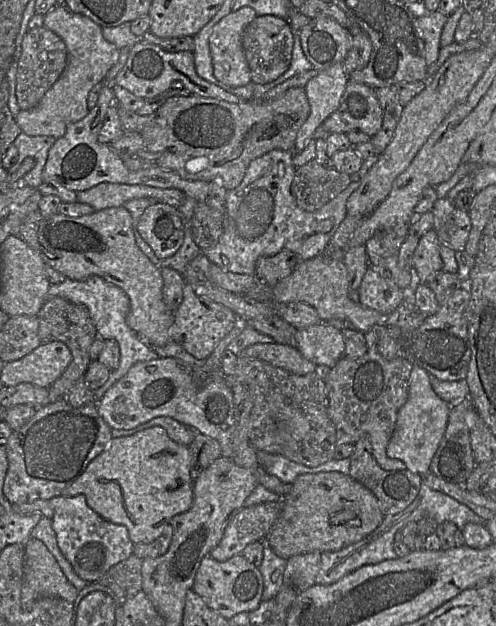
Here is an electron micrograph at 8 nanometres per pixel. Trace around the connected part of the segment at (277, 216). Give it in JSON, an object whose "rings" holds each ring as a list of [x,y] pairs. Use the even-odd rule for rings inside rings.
{"rings":[[[272,150],[249,164],[241,183],[236,188],[227,191],[223,233],[218,243],[209,250],[201,250],[192,237],[192,217],[197,204],[194,199],[185,196],[183,202],[177,207],[183,215],[183,243],[174,255],[163,261],[157,260],[152,249],[138,233],[137,228],[138,221],[145,209],[157,201],[141,198],[126,202],[122,207],[128,210],[132,217],[132,230],[137,246],[159,268],[168,267],[180,274],[183,274],[189,262],[201,253],[223,271],[249,276],[255,276],[256,262],[261,257],[273,256],[282,251],[291,251],[297,255],[297,260],[300,262],[324,254],[336,229],[347,215],[348,199],[358,189],[360,183],[351,182],[343,192],[319,212],[314,215],[307,214],[296,204],[291,194],[291,185],[296,170],[292,162],[293,155],[293,151]],[[318,217],[323,220],[331,220],[333,228],[329,232],[318,232],[317,227],[322,221],[312,226],[315,223],[312,220]]]}

